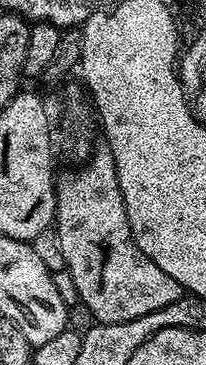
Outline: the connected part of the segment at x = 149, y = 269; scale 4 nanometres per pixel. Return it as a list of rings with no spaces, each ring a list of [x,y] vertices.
[[[106,146],[100,149],[85,162],[81,168],[62,175],[56,182],[56,218],[54,227],[58,234],[58,246],[62,246],[64,267],[74,278],[74,286],[78,286],[80,303],[90,310],[93,321],[109,324],[110,322],[130,322],[142,318],[146,314],[154,314],[154,310],[162,310],[170,306],[170,302],[178,302],[185,290],[166,270],[158,270],[132,237],[130,222],[126,218],[126,206],[122,198],[122,190],[118,186],[116,167],[112,152]]]

